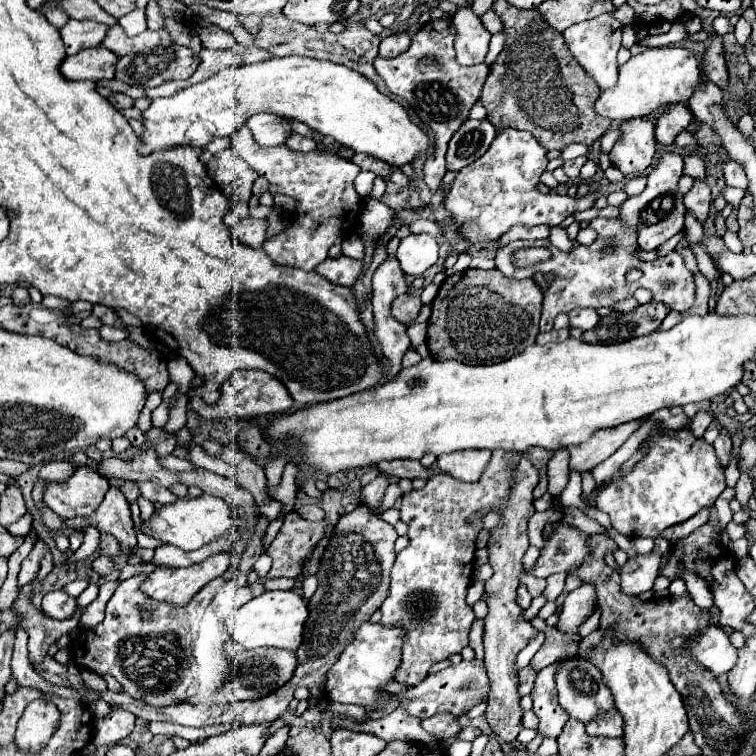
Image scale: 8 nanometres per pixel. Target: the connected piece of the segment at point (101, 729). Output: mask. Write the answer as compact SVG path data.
M112 707L112 713L104 721L96 723L92 743L96 747L100 747L100 745L110 747L110 745L116 745L116 743L124 741L132 733L134 721L136 721L136 717L132 713L128 713L120 707Z

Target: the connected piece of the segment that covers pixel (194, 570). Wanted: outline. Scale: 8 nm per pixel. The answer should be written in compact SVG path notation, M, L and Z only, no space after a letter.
M226 551L210 555L202 563L190 565L186 569L160 567L144 579L140 591L150 599L170 603L172 607L186 607L208 581L220 577L228 567L230 553Z

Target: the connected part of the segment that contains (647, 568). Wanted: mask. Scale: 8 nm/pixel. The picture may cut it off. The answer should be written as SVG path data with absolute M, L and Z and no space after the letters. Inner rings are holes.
M656 538L652 553L636 555L626 561L626 565L620 569L620 591L626 595L640 595L644 591L650 591L654 585L654 579L658 577L661 557L671 548L671 543L664 538Z

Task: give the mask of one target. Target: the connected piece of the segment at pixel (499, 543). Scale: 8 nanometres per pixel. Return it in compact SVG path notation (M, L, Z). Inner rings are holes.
M526 455L516 465L516 485L508 497L508 505L504 509L498 509L504 517L504 527L492 531L492 541L488 545L490 551L490 565L494 569L494 575L486 581L486 593L488 597L488 615L484 619L484 665L488 669L490 677L490 695L488 695L488 709L486 719L490 729L504 741L514 745L516 737L522 729L522 707L520 707L520 693L518 693L518 667L516 667L516 655L528 645L528 641L538 633L524 617L520 605L516 605L516 589L520 585L518 577L522 571L522 557L528 549L528 533L526 523L534 513L532 507L532 489L538 483L538 471L534 465L526 459Z

